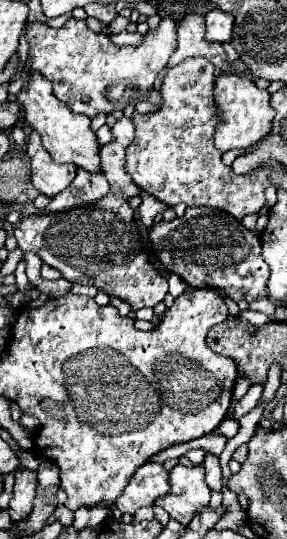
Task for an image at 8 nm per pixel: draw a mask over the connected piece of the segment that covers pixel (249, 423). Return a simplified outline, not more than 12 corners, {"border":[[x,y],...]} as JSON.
{"border":[[266,404],[240,418],[238,434],[226,442],[220,454],[224,484],[230,476],[228,460],[240,444],[254,436]]}

